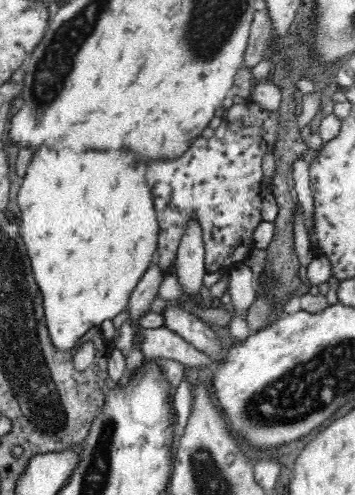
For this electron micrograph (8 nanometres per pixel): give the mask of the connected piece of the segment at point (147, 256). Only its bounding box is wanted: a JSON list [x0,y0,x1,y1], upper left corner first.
[18,148,160,351]

